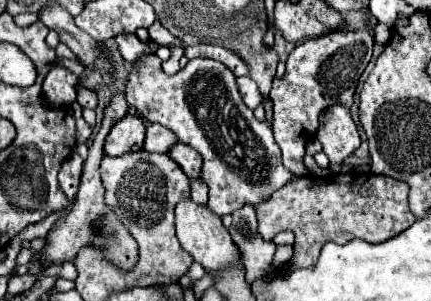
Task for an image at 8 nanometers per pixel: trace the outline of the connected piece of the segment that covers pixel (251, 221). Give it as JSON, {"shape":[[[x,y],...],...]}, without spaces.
{"shape":[[[245,205],[245,207],[237,209],[233,213],[233,223],[229,227],[229,233],[241,253],[245,269],[247,269],[247,283],[253,283],[255,279],[263,277],[273,263],[275,243],[261,239],[259,231],[257,231],[255,207]]]}

